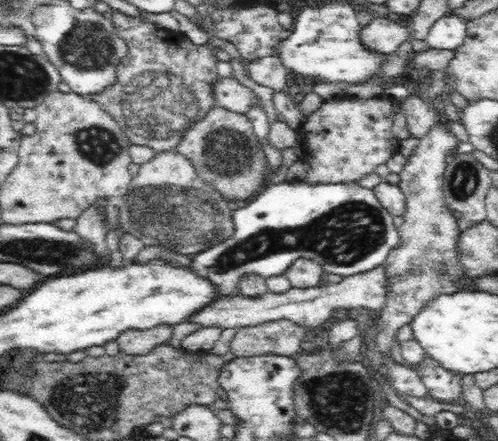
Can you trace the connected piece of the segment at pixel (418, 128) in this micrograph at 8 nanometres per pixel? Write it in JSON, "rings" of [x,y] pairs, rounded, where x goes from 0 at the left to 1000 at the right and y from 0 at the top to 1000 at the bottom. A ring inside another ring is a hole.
{"rings":[[[841,213],[819,215],[803,231],[823,311],[849,313],[880,279],[867,236]]]}

